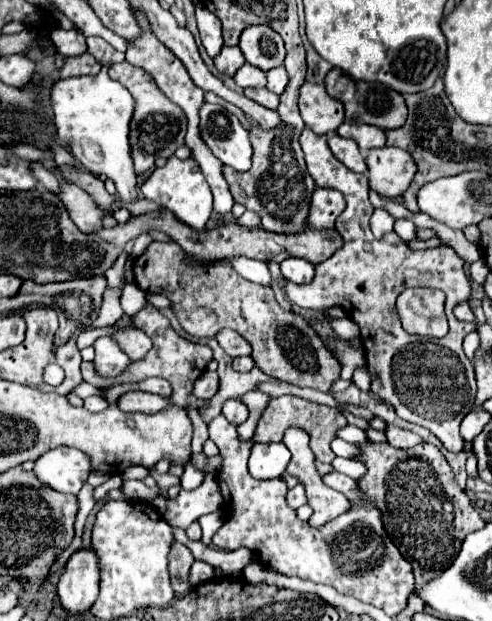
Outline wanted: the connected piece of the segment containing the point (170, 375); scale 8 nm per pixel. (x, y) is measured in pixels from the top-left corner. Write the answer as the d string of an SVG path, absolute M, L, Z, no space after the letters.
M146 305L142 311L138 311L134 317L132 317L134 325L138 329L142 329L150 339L152 339L152 349L146 353L144 359L140 361L132 361L120 375L116 375L114 379L112 377L100 377L96 371L94 371L94 363L92 361L84 361L81 364L81 374L84 381L92 383L98 389L106 389L112 385L112 383L132 383L132 381L142 381L146 377L162 377L166 381L170 381L172 385L172 403L180 405L180 407L186 407L186 405L194 405L194 407L202 407L206 401L202 399L196 399L192 395L192 385L194 381L200 377L200 373L204 371L206 363L212 359L212 351L208 345L202 345L202 343L192 343L184 337L180 337L170 321L154 307L154 305Z

